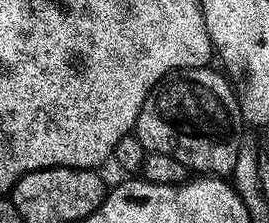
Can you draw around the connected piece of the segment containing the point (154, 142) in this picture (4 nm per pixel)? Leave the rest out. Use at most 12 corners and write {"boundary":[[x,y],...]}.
{"boundary":[[214,68],[176,70],[133,133],[187,171],[230,176],[242,103]]}

